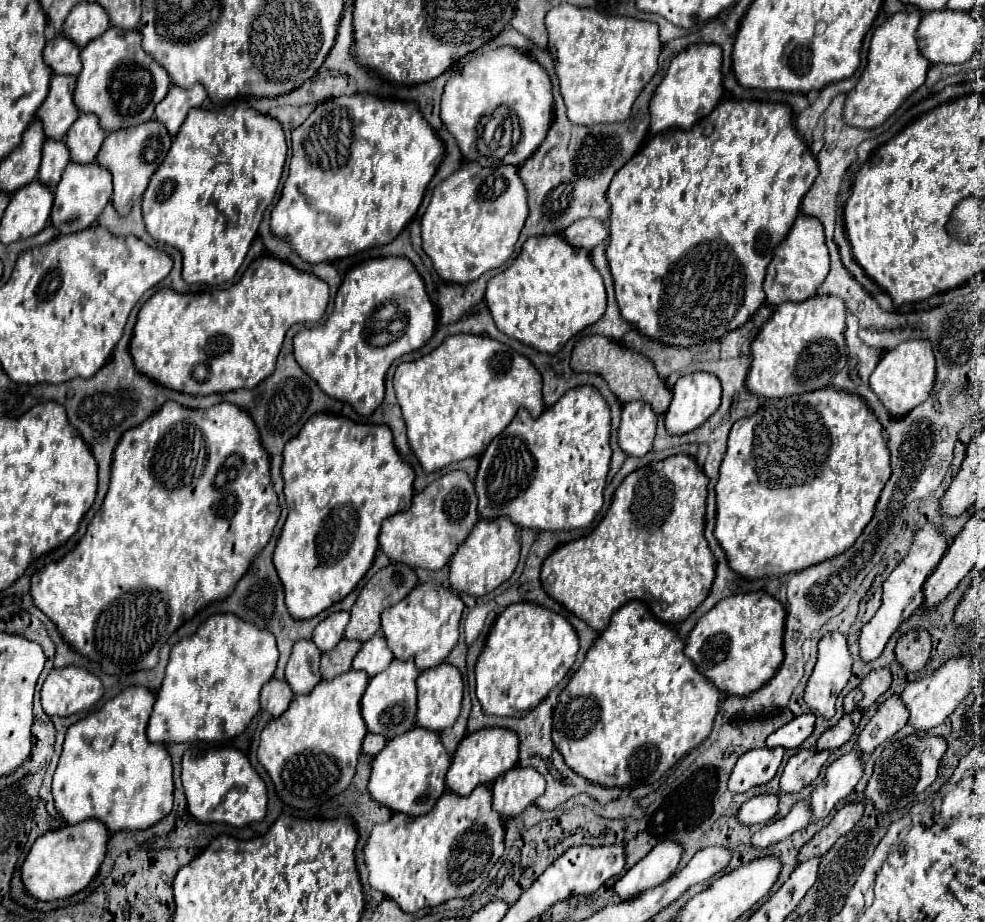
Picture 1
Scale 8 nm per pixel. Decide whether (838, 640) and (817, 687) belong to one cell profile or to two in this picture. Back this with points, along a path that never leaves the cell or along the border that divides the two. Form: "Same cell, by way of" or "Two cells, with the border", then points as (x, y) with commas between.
Same cell, by way of (833, 664)

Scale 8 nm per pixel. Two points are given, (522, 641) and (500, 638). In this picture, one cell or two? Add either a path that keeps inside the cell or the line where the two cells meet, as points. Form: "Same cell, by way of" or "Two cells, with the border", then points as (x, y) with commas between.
Same cell, by way of (511, 649)

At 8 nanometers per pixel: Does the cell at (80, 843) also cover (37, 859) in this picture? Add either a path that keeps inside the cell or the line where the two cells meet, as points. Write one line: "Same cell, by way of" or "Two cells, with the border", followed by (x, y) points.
Same cell, by way of (55, 851)

